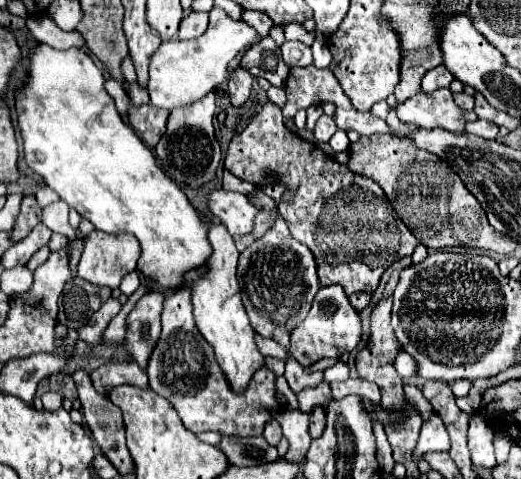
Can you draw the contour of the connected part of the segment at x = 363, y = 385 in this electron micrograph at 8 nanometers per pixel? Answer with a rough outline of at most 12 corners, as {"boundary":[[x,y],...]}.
{"boundary":[[367,379],[333,381],[335,399],[359,395],[373,405],[381,403],[381,391]]}

